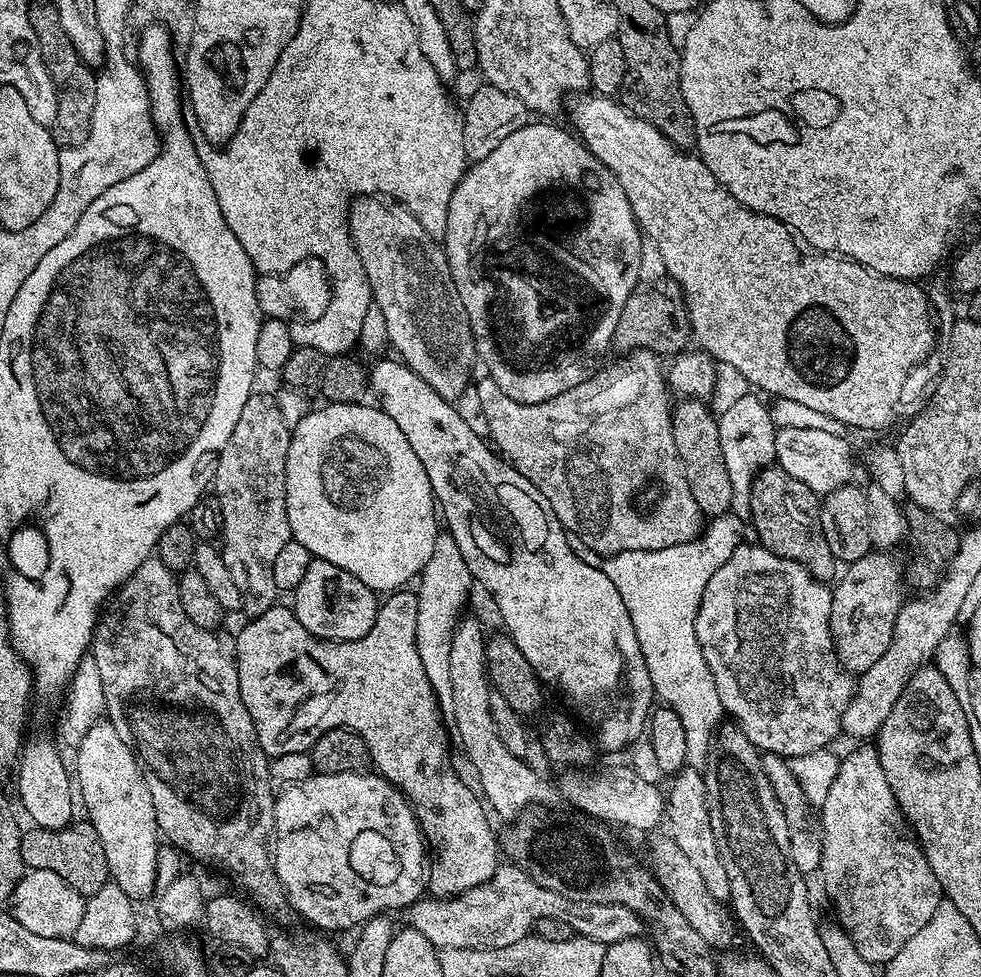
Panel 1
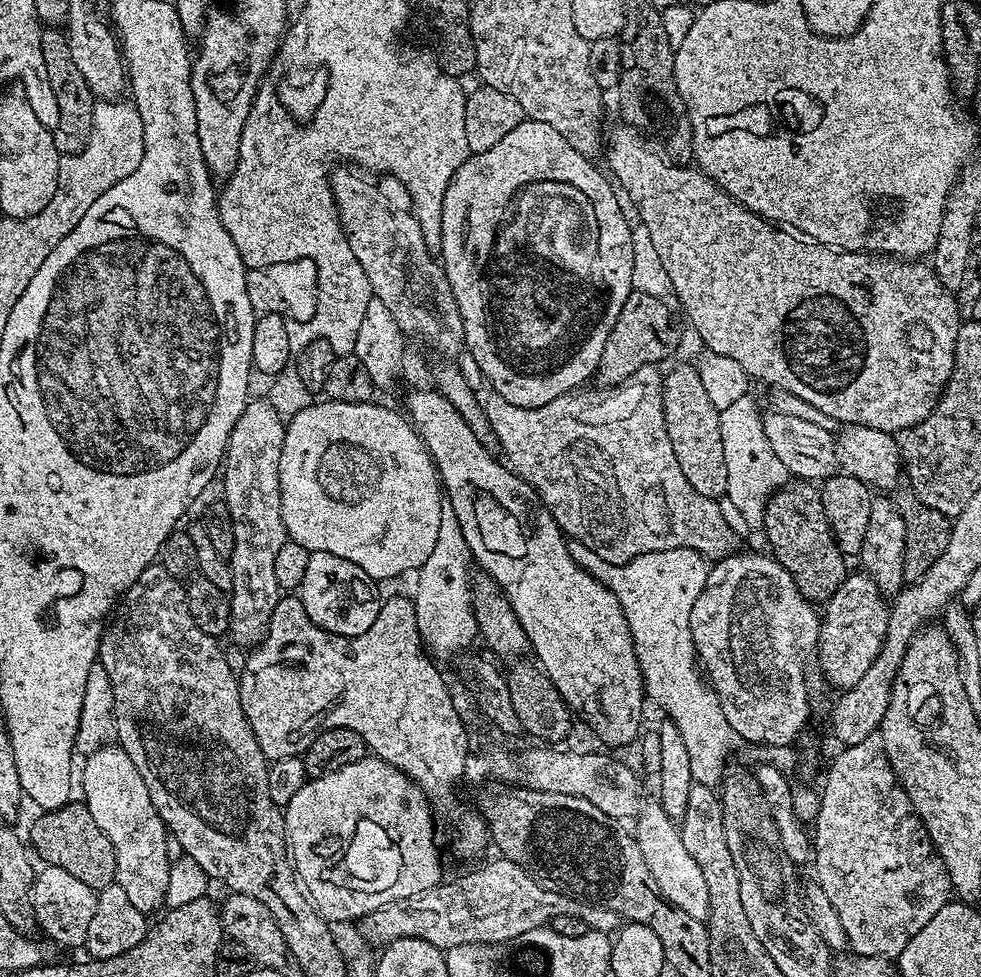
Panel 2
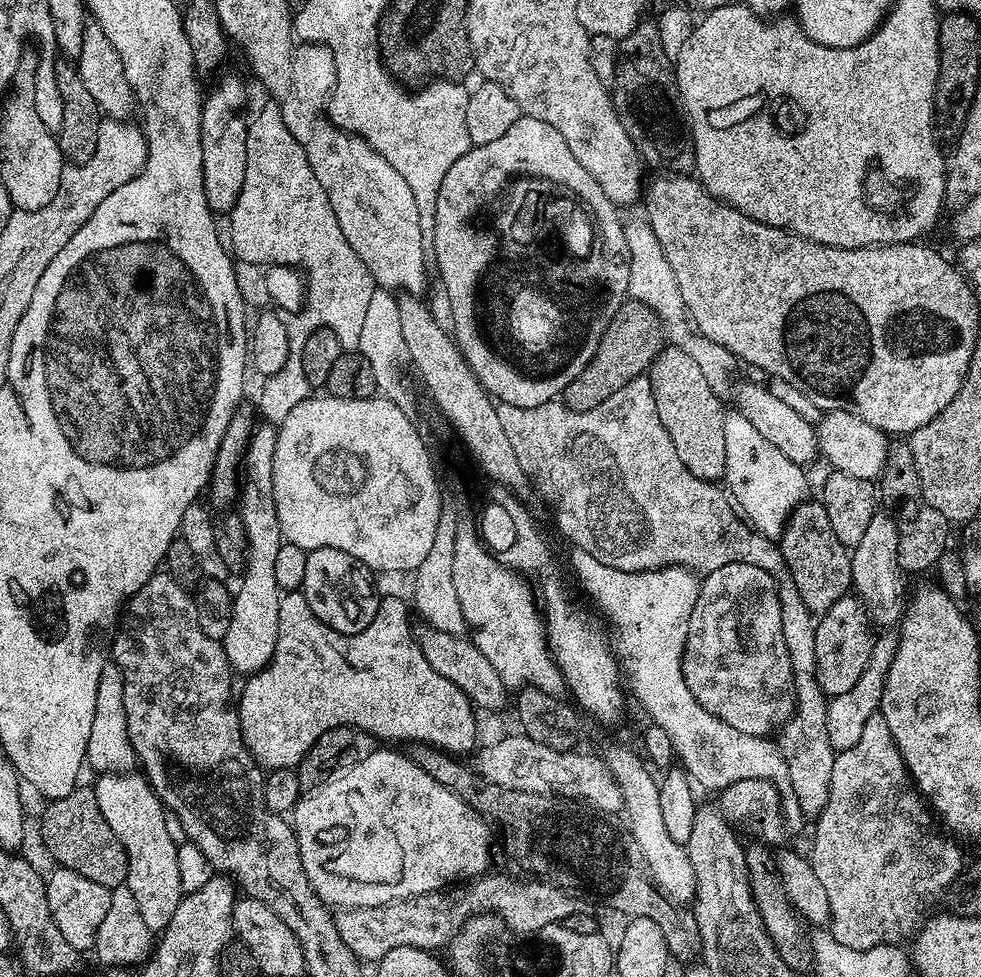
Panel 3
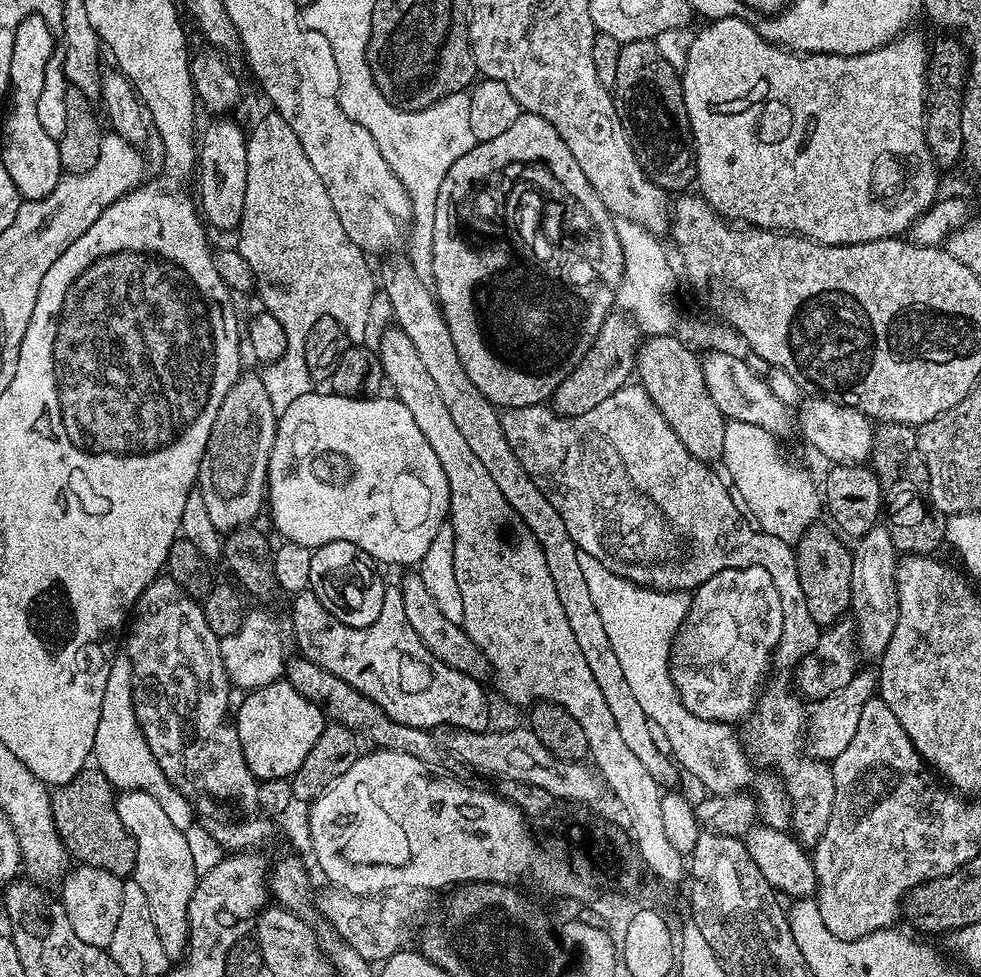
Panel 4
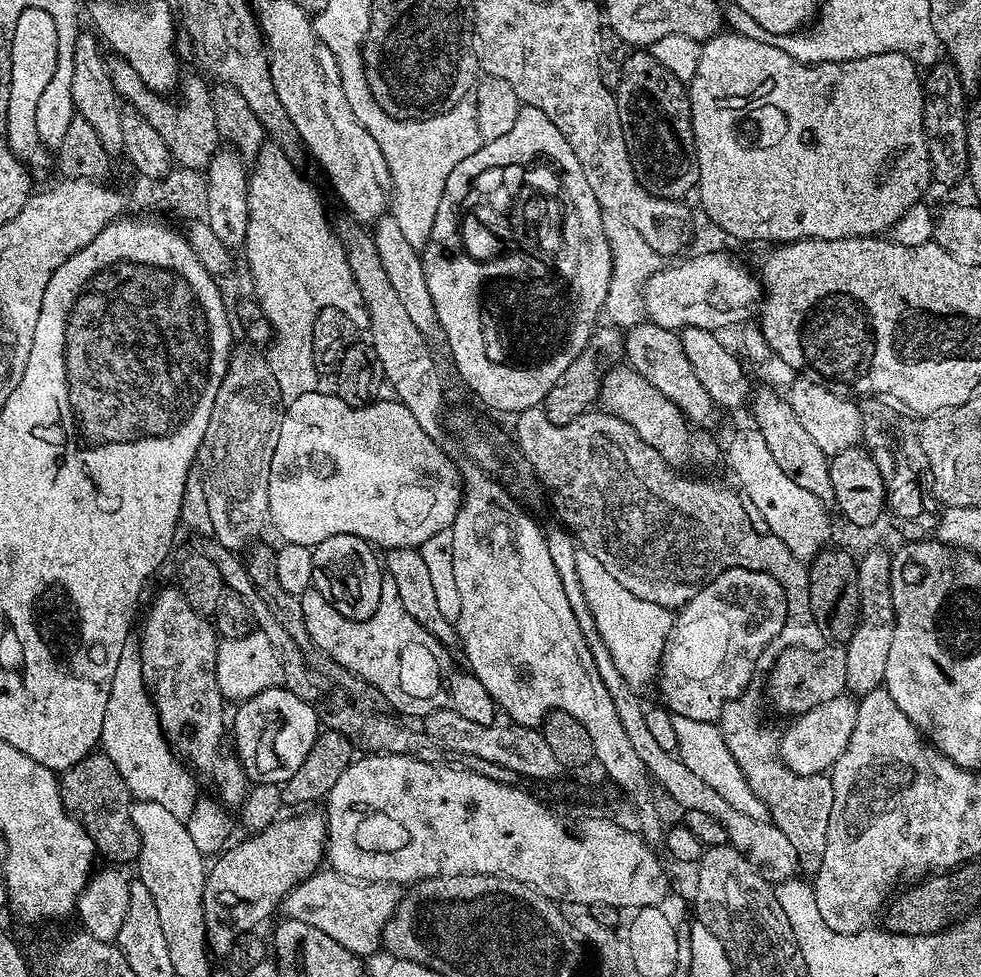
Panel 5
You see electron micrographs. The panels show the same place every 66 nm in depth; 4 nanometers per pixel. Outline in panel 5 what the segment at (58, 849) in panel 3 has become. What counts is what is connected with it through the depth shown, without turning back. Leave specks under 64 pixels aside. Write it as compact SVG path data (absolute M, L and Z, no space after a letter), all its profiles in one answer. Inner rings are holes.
M100 750L84 756L62 773L60 793L66 810L79 820L96 844L96 851L112 866L139 861L140 835L132 821L132 792L113 761Z

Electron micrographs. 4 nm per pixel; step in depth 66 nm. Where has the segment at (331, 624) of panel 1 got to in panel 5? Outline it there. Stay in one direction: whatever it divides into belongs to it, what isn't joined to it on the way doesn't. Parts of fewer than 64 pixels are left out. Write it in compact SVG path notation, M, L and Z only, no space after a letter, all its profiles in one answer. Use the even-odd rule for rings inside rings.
M334 534L334 538L326 538L326 542L312 549L312 587L317 588L336 607L338 614L351 620L370 618L374 610L378 610L378 602L382 598L382 582L386 579L381 557L376 555L377 549L368 541L354 534Z

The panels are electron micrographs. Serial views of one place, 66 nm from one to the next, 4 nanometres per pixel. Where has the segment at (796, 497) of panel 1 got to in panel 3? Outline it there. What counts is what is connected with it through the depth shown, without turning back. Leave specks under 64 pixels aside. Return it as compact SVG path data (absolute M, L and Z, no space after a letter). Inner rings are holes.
M805 502L794 509L784 533L780 535L778 547L798 594L802 594L802 602L806 602L813 614L823 614L838 602L838 598L849 595L853 587L852 554L845 544L838 542L838 534L834 534L830 526L823 503L812 503Z

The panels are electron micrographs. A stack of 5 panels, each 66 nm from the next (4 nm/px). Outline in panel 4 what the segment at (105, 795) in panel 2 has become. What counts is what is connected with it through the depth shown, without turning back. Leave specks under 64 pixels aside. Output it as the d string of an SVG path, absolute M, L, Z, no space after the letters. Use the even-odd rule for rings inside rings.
M121 791L116 797L116 809L118 818L122 818L122 826L130 830L136 843L138 858L134 878L146 894L150 915L162 938L162 950L166 950L169 961L179 961L188 947L188 911L198 879L185 832L170 822L166 810L149 793Z

